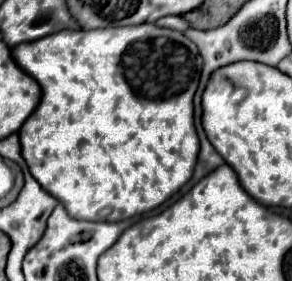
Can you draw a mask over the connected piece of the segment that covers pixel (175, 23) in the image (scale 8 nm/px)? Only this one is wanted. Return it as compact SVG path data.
M165 16L165 18L161 18L161 20L157 20L155 22L157 26L161 26L161 28L171 28L171 30L187 30L189 26L187 26L187 22L183 20L183 18L179 18L179 16Z

